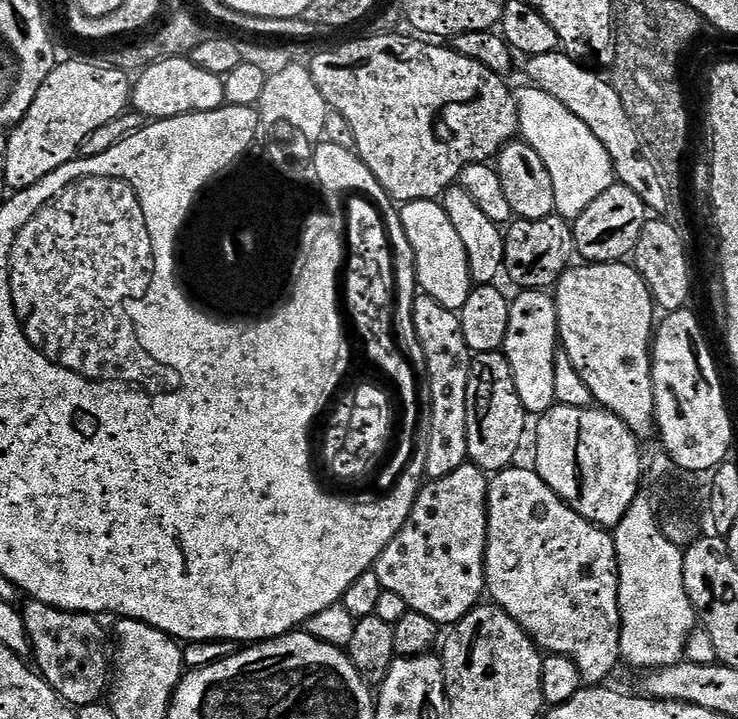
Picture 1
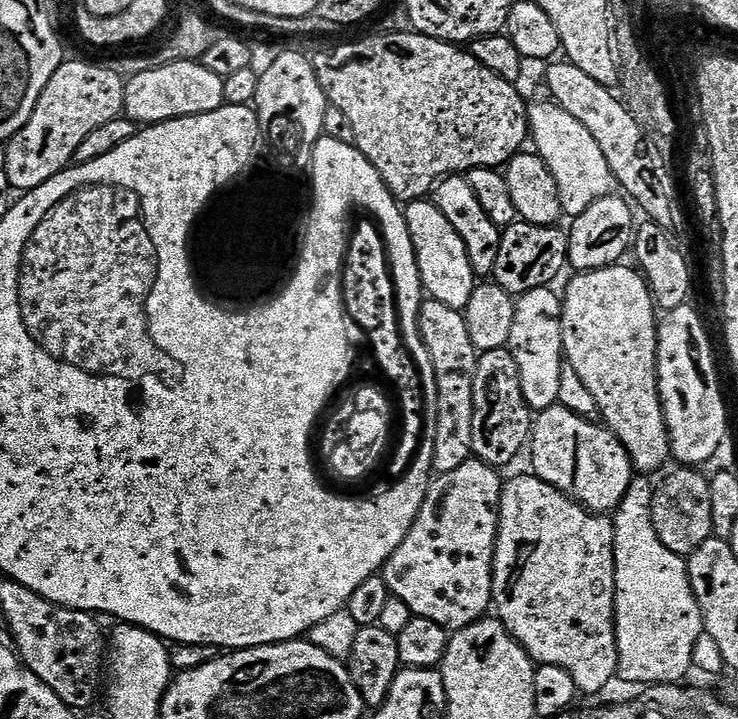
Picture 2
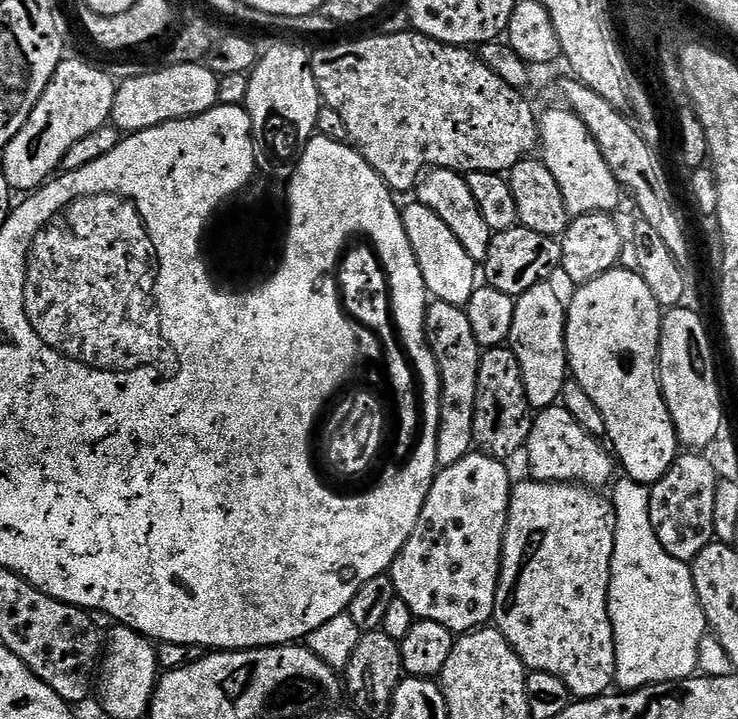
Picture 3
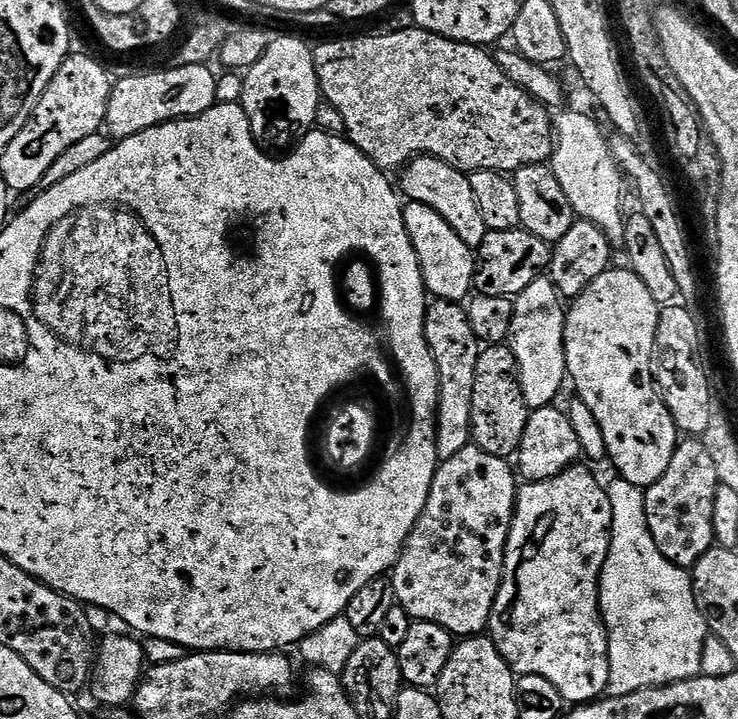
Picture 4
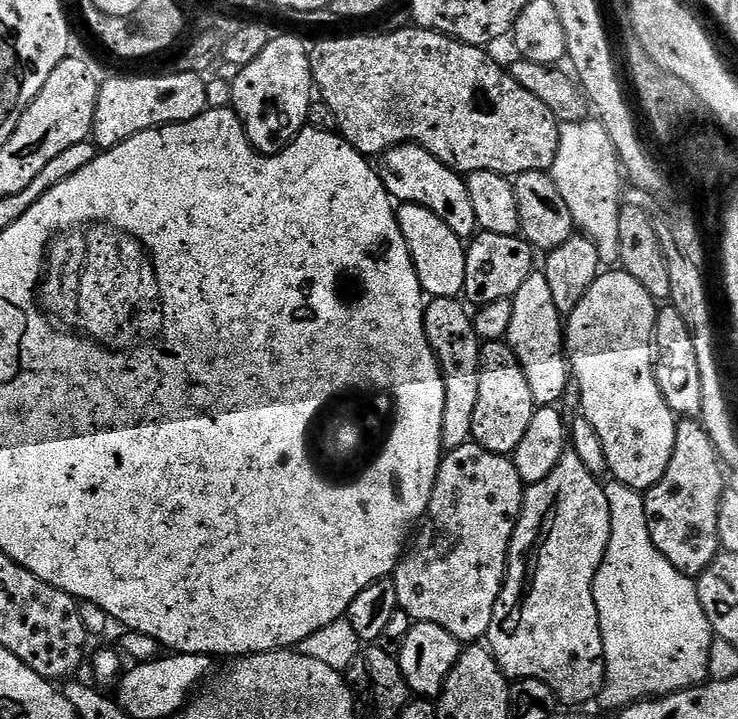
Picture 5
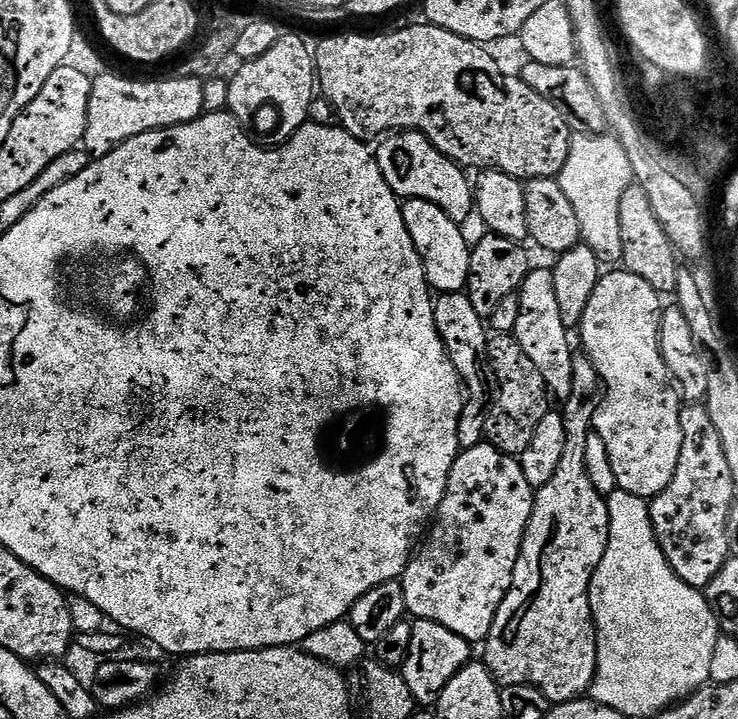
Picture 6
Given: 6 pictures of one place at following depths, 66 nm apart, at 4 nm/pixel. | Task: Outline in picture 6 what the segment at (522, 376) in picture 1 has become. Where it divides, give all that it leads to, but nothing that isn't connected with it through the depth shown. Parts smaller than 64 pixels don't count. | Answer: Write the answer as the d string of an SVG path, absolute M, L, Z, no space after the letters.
M533 267L520 285L520 309L518 322L514 333L516 340L522 346L526 358L534 362L534 366L546 382L549 393L563 402L570 398L572 389L572 361L574 351L568 345L570 329L562 324L562 317L558 310L557 295L554 292L553 269Z

